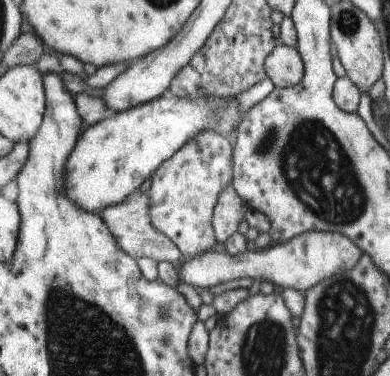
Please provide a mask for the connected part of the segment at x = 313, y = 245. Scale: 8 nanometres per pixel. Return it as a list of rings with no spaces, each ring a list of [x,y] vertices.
[[[310,231],[298,235],[290,242],[270,244],[267,251],[254,249],[232,256],[221,247],[199,254],[197,257],[184,259],[177,272],[179,277],[192,287],[209,289],[219,283],[249,277],[253,281],[271,281],[277,289],[297,289],[300,293],[321,284],[324,279],[343,270],[350,270],[359,263],[361,249],[346,235],[328,231]]]

